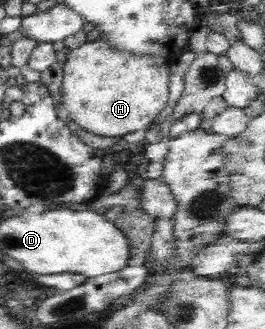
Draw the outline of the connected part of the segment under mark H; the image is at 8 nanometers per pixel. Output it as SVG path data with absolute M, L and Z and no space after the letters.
M87 40L77 48L69 51L63 66L63 79L60 88L61 100L70 119L75 124L99 137L123 137L129 133L147 130L159 112L166 107L169 99L170 65L162 59L152 57L130 57L110 51L106 41Z

